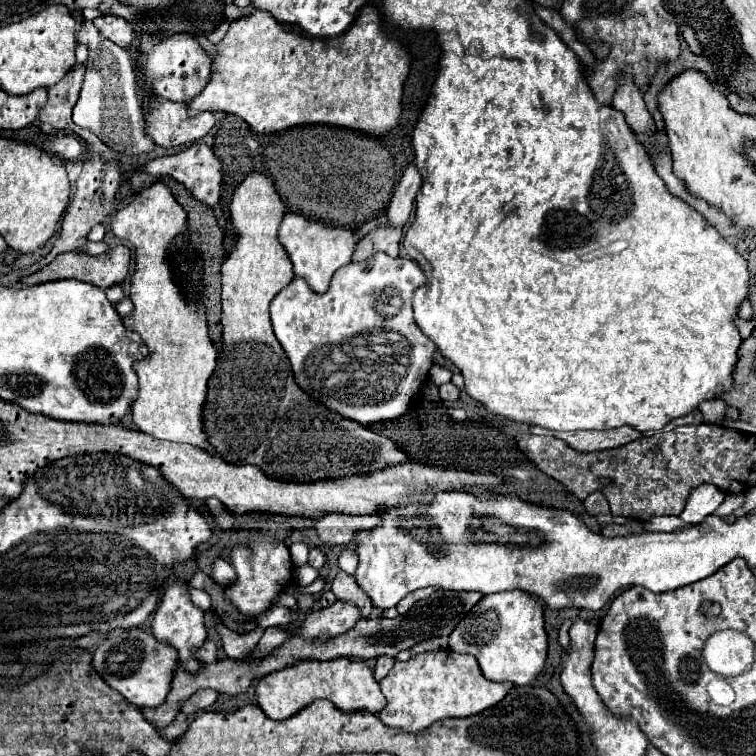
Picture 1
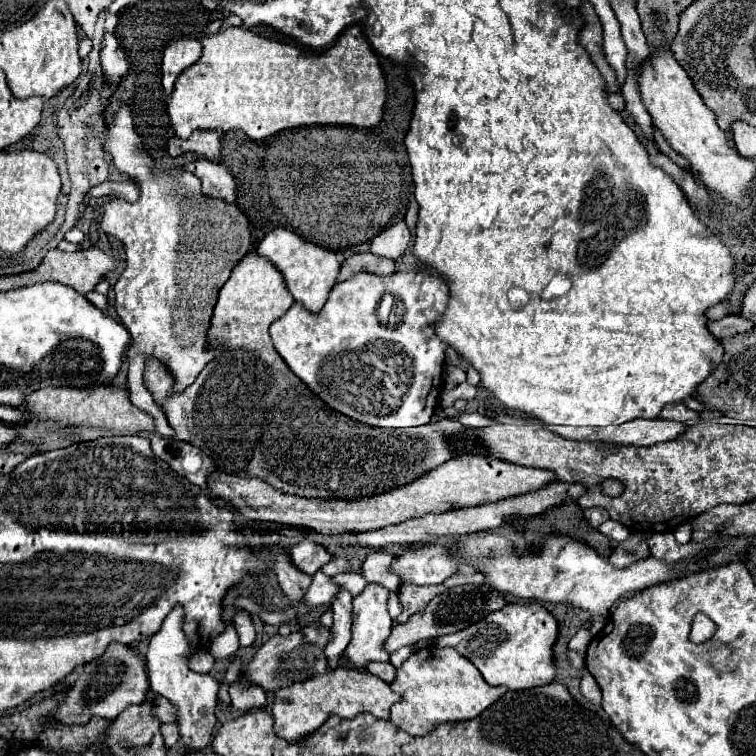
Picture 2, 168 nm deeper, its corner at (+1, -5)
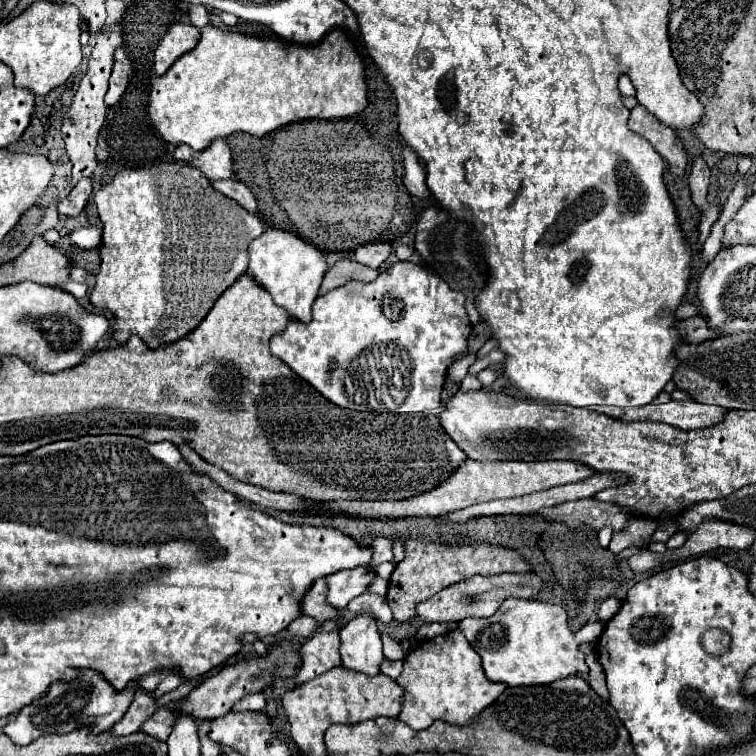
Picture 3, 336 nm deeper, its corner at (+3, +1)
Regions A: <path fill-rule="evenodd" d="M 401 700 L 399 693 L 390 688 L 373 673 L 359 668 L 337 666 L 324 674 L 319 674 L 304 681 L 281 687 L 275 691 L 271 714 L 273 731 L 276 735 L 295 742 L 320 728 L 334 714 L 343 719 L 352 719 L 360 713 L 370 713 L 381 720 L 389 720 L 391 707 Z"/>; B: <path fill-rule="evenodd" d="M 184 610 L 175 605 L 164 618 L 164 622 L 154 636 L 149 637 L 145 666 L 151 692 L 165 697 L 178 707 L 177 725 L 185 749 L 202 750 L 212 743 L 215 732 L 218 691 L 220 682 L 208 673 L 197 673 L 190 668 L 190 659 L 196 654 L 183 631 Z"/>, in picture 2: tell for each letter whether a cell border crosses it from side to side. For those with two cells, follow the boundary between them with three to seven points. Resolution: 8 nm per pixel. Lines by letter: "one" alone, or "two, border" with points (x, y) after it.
A: one
B: one

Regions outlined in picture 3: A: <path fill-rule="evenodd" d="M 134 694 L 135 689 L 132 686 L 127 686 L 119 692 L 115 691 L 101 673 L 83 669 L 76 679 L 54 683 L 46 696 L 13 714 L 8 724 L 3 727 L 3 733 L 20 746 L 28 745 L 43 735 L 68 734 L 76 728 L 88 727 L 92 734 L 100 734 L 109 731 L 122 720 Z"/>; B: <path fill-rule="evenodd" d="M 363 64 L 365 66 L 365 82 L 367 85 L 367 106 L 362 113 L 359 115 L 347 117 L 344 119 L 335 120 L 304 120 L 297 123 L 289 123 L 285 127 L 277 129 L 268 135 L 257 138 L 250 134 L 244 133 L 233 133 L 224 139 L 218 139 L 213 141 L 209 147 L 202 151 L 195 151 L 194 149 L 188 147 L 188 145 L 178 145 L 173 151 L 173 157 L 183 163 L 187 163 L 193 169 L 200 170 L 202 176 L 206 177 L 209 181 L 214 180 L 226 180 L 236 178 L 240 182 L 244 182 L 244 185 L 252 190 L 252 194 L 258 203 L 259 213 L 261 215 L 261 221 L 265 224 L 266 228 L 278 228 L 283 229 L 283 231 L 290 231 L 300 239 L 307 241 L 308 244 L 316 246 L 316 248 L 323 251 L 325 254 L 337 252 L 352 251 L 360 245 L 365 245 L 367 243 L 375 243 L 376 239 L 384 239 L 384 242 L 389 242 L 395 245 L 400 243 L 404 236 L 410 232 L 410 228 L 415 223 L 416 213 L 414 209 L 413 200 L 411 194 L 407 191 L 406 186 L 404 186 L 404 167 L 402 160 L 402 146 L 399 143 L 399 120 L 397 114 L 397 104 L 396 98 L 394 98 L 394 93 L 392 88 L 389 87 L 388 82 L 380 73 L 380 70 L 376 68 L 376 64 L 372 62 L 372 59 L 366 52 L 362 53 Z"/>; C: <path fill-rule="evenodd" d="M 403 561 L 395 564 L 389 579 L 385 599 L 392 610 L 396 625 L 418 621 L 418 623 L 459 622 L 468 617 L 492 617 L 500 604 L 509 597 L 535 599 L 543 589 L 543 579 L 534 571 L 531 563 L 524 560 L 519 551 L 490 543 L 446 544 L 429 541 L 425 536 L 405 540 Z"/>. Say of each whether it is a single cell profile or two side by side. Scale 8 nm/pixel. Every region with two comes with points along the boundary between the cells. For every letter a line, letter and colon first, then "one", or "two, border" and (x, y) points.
A: one
B: two, border (226, 140), (232, 157), (232, 168), (235, 177)
C: two, border (533, 571), (474, 574), (460, 582), (449, 584), (415, 608), (416, 620)

